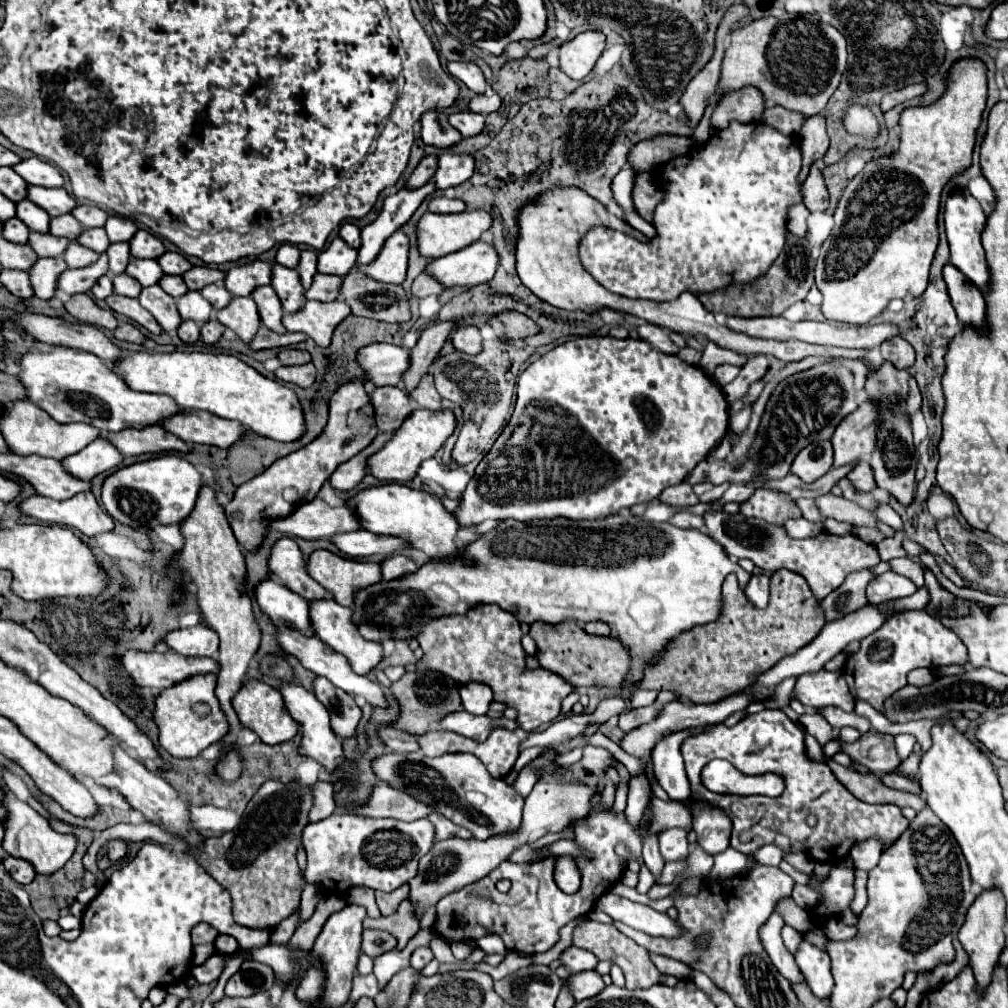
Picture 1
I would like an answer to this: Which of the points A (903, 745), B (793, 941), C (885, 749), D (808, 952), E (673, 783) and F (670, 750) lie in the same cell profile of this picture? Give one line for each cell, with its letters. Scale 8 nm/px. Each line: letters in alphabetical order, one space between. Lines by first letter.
A
B
C
D
E F

